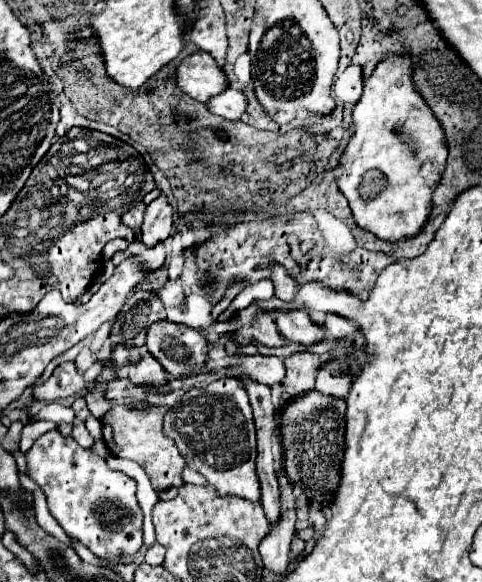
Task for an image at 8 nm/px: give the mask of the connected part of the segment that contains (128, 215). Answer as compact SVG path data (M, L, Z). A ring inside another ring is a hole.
M138 203L138 205L130 207L130 209L128 209L128 211L122 215L122 221L124 221L128 227L136 229L136 227L140 227L140 225L142 225L142 219L144 219L144 211L146 211L144 203Z

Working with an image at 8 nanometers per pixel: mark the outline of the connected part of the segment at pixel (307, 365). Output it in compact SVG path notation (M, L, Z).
M298 353L288 357L284 365L286 365L286 377L282 379L280 409L282 405L286 405L286 401L292 401L294 397L300 397L302 393L314 389L314 381L320 369L320 357L316 353Z

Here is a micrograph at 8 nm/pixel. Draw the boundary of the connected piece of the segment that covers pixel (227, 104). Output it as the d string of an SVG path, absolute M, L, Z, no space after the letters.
M226 89L224 93L212 97L212 101L206 105L214 115L220 115L230 121L240 121L242 115L248 109L248 97L236 89Z

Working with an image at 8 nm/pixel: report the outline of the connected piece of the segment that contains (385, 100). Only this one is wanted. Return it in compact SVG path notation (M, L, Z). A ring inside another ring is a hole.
M390 53L376 65L372 77L364 85L364 95L352 111L356 133L350 137L350 143L338 165L340 177L336 181L350 203L356 225L374 233L382 241L400 241L422 231L432 213L432 191L444 173L448 157L444 131L432 109L414 89L412 71L414 65L410 53Z

